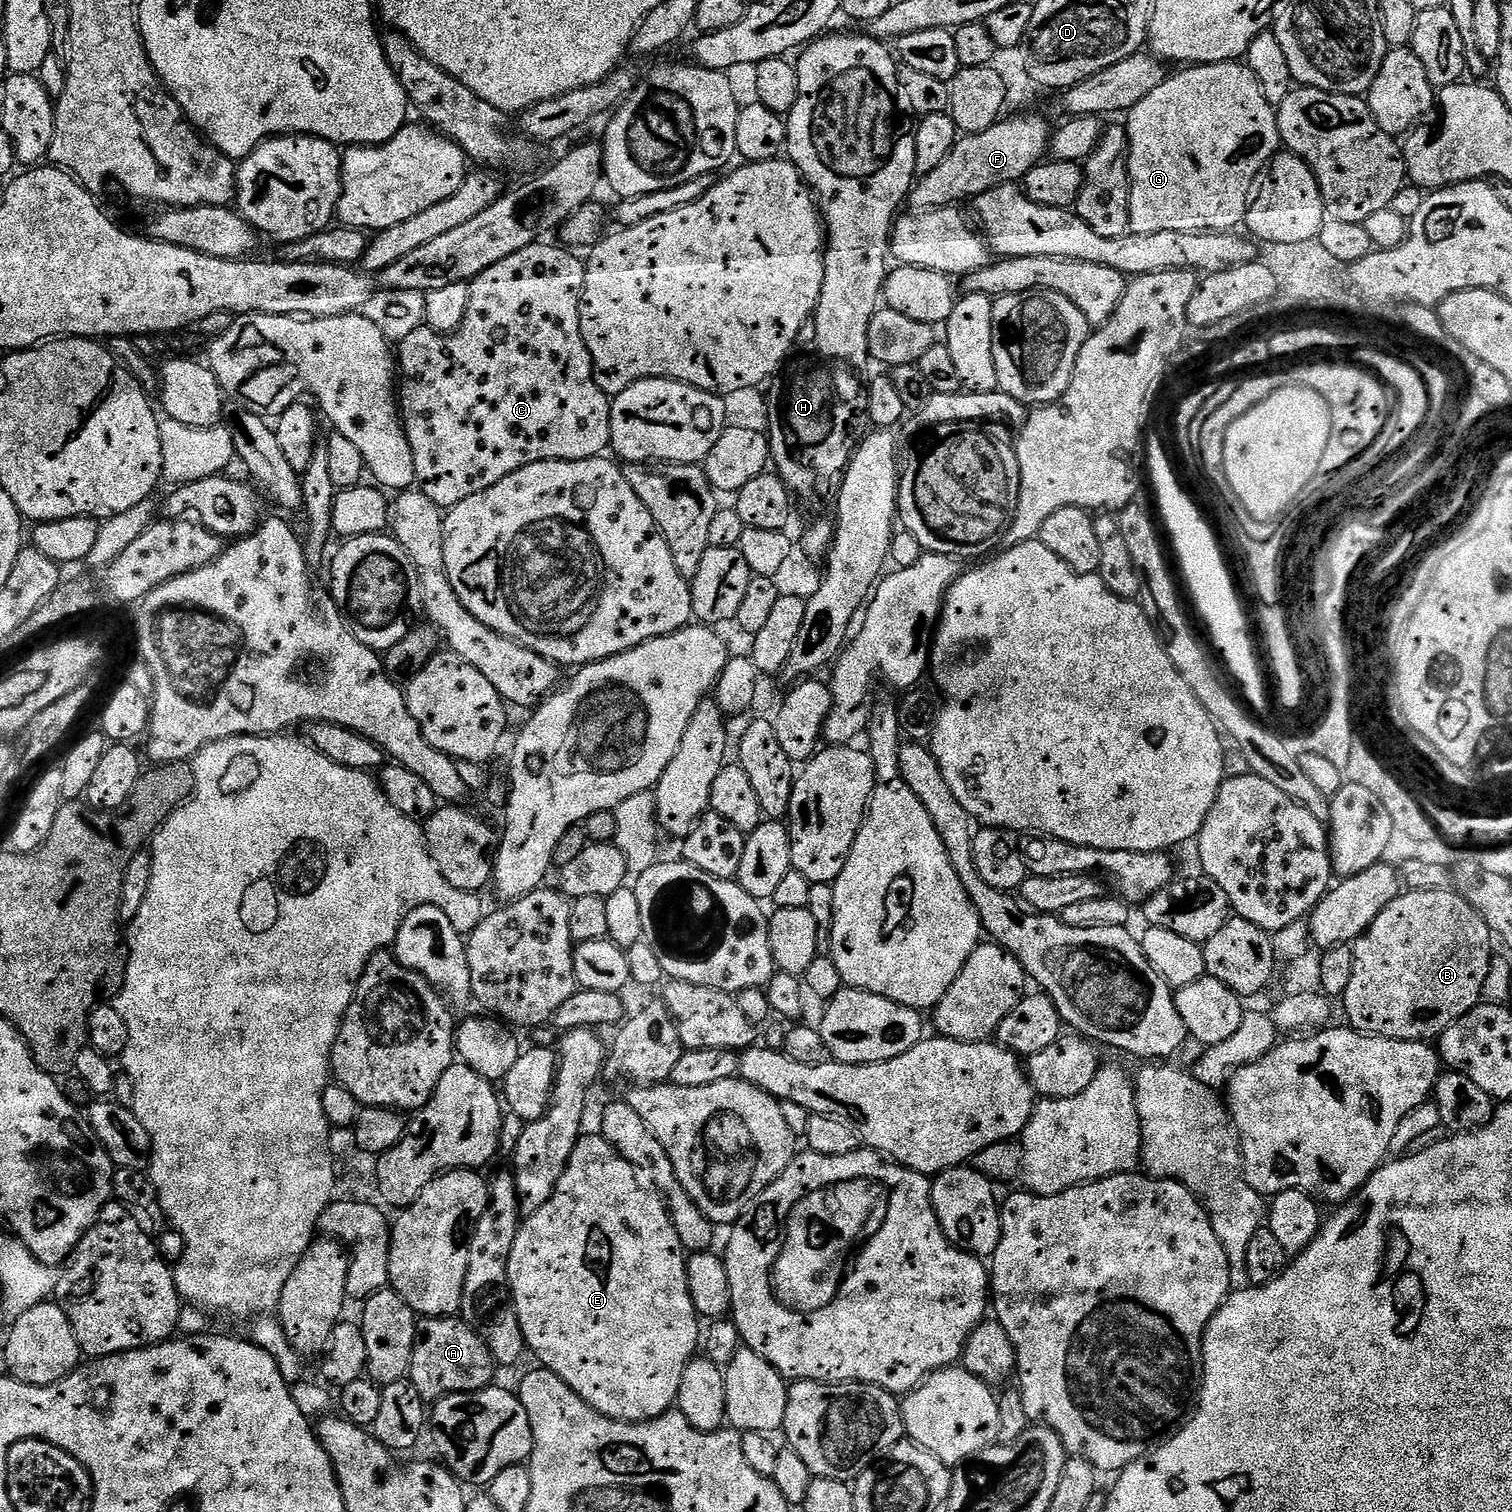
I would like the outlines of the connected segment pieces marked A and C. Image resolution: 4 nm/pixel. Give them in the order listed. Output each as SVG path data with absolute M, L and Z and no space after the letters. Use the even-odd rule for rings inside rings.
M434 1316L416 1326L416 1345L412 1355L410 1379L425 1402L435 1402L459 1392L477 1392L489 1387L498 1373L498 1365L486 1342L463 1318Z
M544 243L531 244L518 250L518 254L510 254L510 258L502 258L502 262L494 262L494 266L482 270L482 274L470 281L470 306L466 306L466 318L459 330L445 334L425 326L414 330L407 338L399 341L398 411L404 422L410 450L414 450L416 484L419 491L424 492L426 498L430 498L430 502L434 502L441 510L452 508L458 502L466 502L470 494L478 494L502 482L506 474L514 474L514 470L522 470L522 466L547 460L594 460L609 451L612 442L612 400L600 389L594 378L590 350L586 350L586 342L580 329L580 299L584 289L585 261L581 257L579 260L576 257L579 255L567 247Z

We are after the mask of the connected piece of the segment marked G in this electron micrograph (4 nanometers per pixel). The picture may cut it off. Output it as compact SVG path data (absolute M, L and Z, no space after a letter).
M1225 62L1222 64L1198 64L1185 67L1177 76L1169 75L1158 86L1158 90L1150 90L1138 106L1134 106L1126 114L1128 129L1128 219L1129 229L1138 234L1158 234L1161 230L1178 230L1179 232L1232 232L1245 223L1248 206L1254 195L1254 185L1258 177L1267 169L1268 161L1281 151L1280 131L1276 121L1276 108L1262 94L1262 86L1258 86L1258 78L1249 70L1244 62Z

